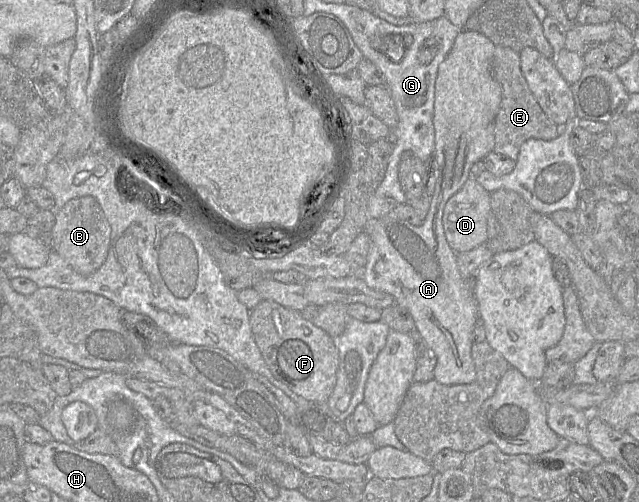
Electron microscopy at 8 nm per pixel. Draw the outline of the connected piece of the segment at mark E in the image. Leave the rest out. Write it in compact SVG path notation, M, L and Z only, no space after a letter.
M495 46L492 59L492 76L502 89L501 104L494 120L495 145L493 151L516 161L521 145L526 140L550 141L559 136L561 127L547 117L527 85L521 72L518 52L507 47Z

